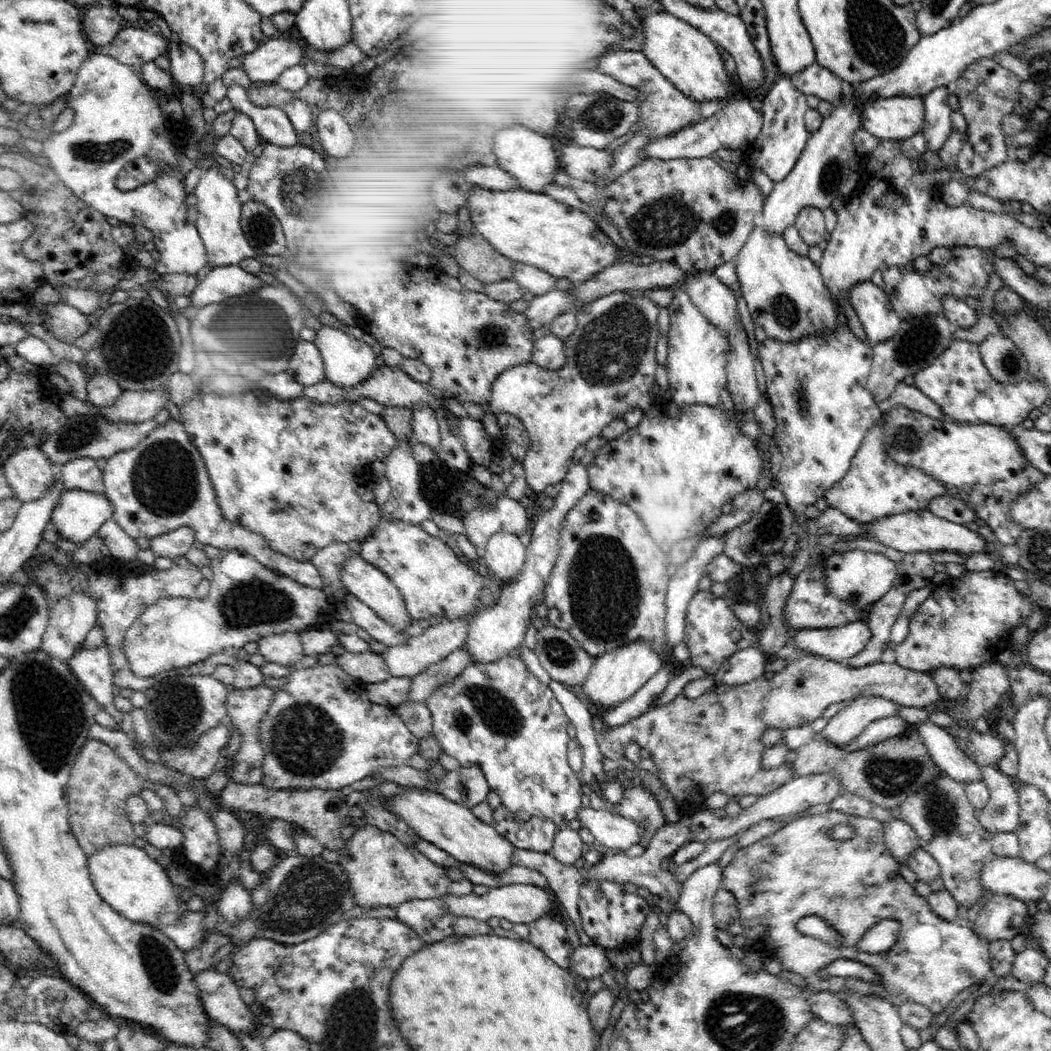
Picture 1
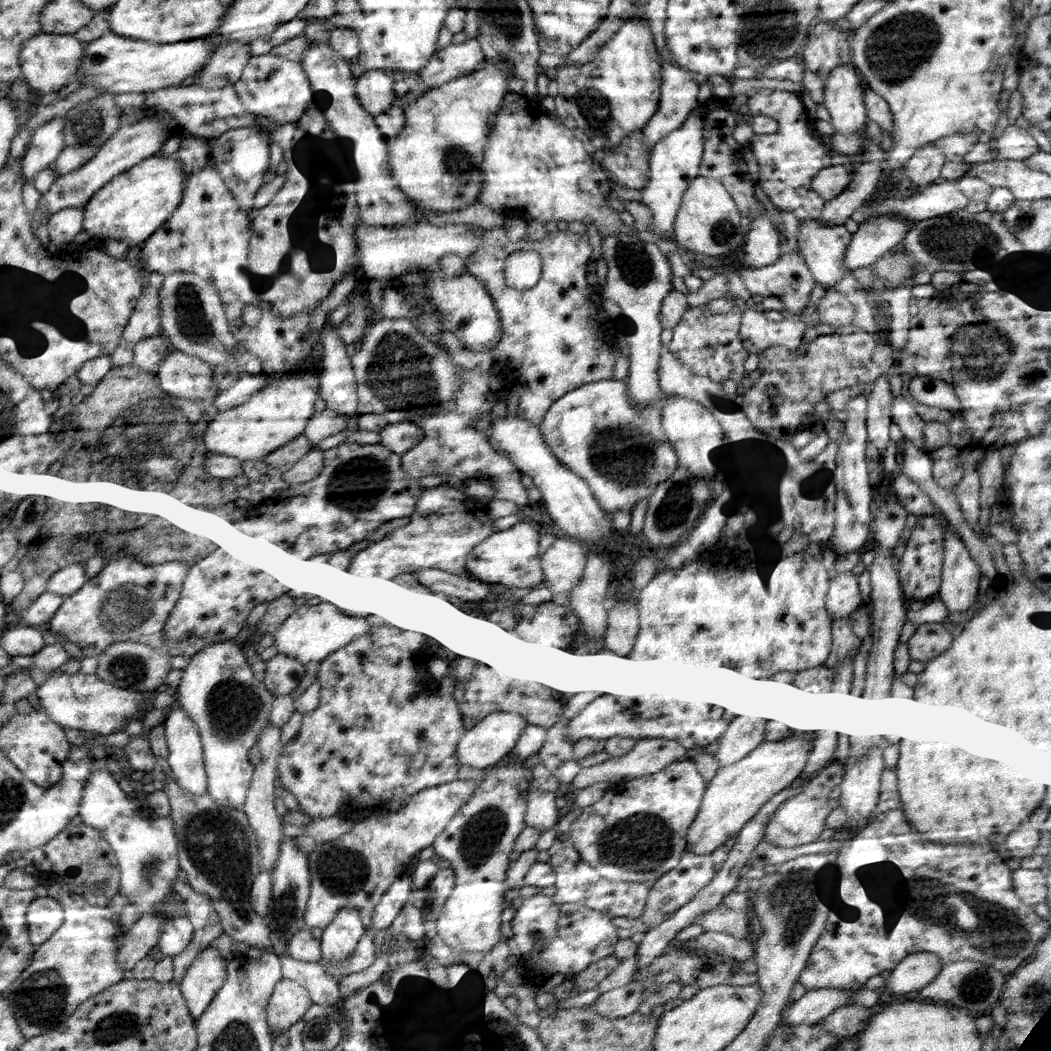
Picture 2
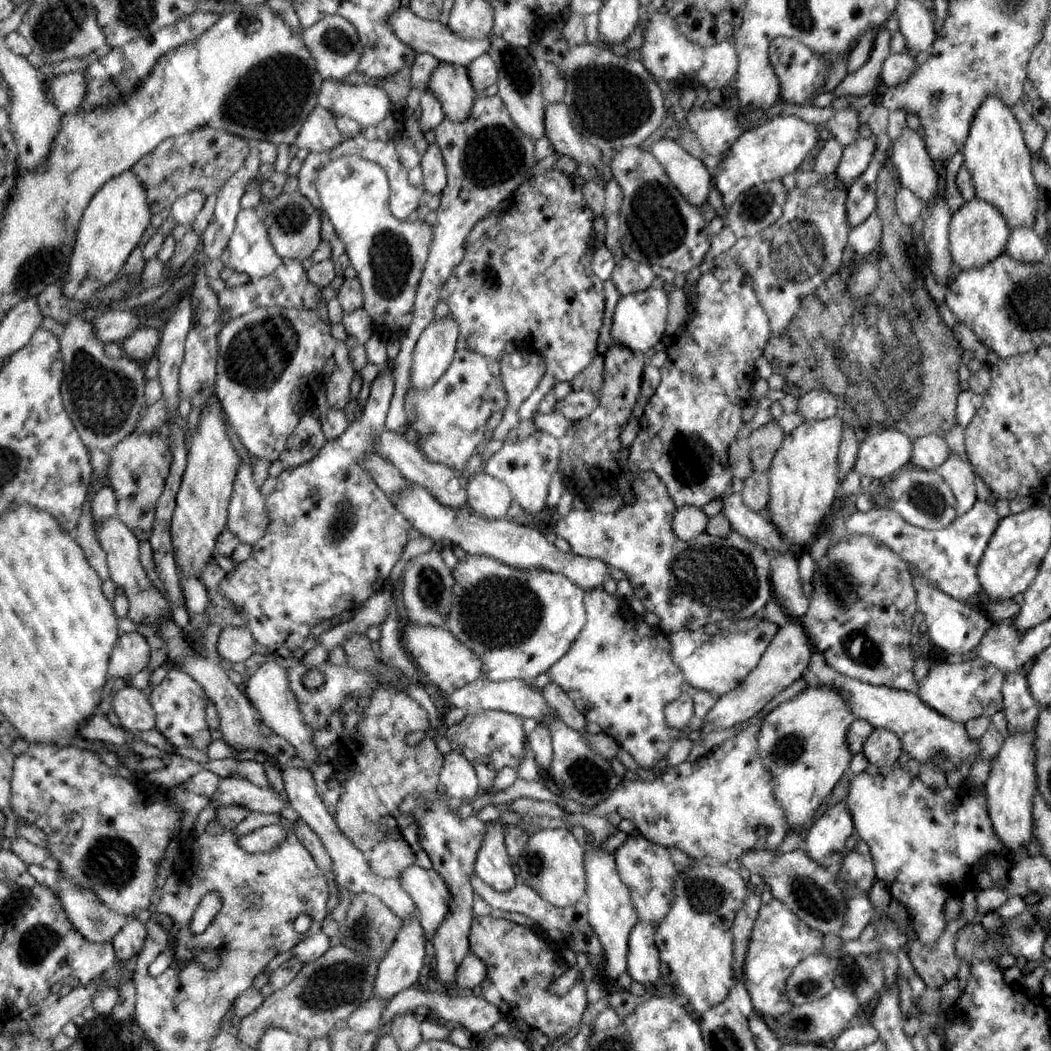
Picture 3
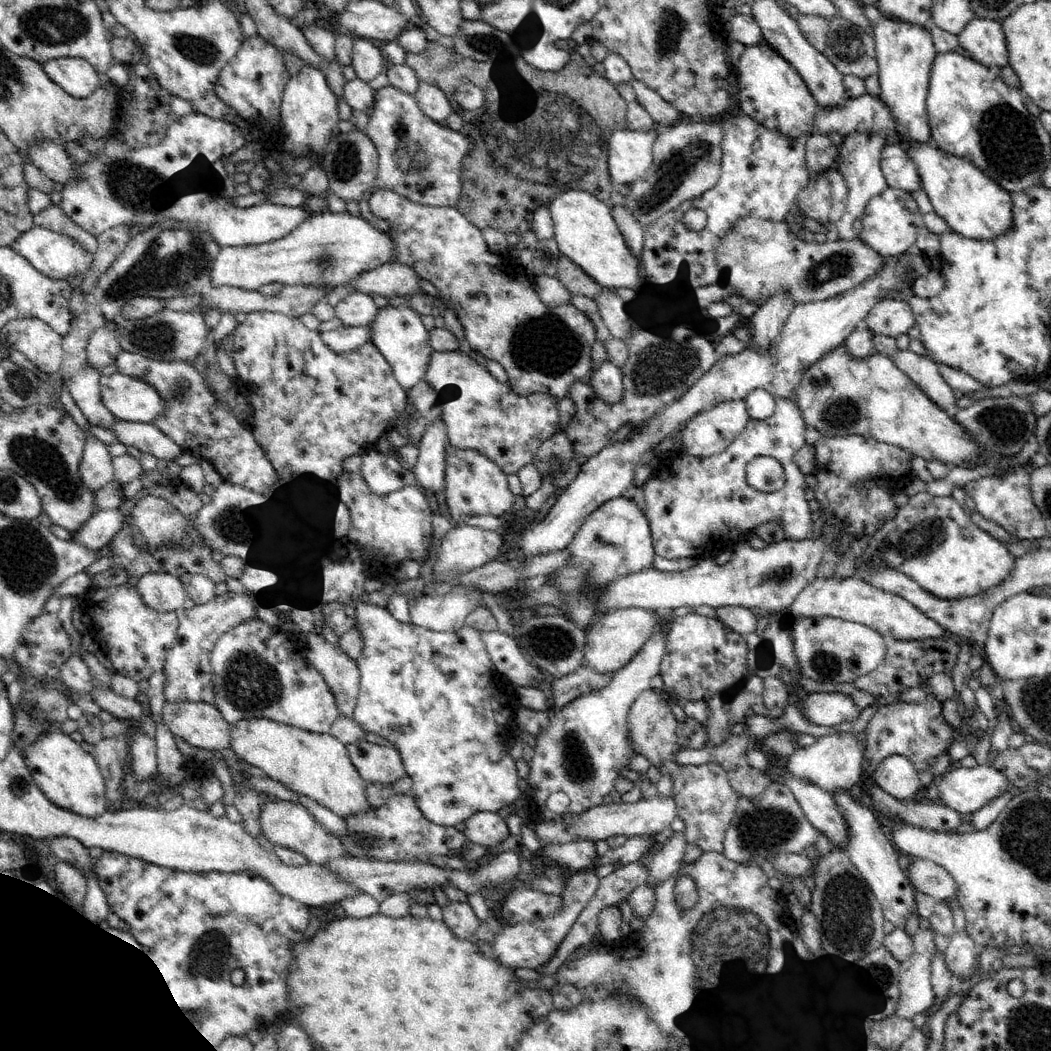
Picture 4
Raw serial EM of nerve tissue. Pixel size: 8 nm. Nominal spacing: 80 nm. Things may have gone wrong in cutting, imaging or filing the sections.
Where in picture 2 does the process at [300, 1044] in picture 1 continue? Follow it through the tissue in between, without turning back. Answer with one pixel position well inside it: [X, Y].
[913, 970]

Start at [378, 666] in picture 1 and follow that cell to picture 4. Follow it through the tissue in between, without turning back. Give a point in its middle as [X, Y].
[342, 671]

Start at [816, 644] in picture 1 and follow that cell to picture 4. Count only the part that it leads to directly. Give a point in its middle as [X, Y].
[824, 707]

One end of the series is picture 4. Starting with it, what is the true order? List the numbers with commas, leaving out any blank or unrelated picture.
4, 2, 3, 1

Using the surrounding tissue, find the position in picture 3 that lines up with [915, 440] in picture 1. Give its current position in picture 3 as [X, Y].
[707, 905]

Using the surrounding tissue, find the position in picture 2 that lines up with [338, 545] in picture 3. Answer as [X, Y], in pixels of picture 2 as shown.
[708, 621]

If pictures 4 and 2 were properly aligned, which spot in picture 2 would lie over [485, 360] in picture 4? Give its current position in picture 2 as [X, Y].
[367, 536]

